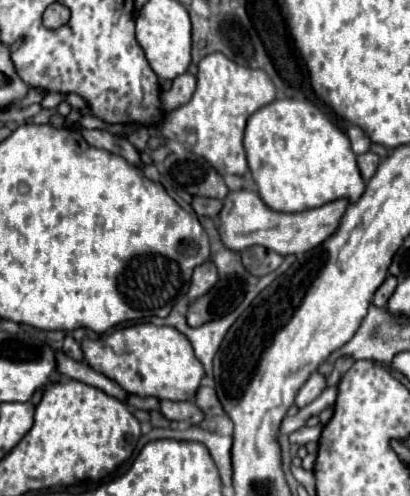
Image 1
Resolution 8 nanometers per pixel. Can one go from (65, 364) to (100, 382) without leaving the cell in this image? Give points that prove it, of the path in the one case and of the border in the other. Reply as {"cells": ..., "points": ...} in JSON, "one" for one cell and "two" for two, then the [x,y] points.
{"cells":"one","points":[[82,376]]}

